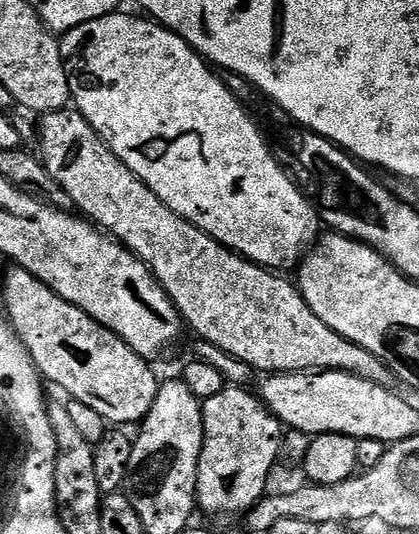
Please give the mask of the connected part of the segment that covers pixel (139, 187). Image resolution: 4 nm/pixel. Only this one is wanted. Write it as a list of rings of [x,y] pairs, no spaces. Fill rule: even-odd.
[[[76,108],[46,113],[41,122],[41,150],[47,172],[71,196],[74,207],[88,221],[108,232],[123,246],[129,247],[149,270],[157,277],[157,283],[164,288],[167,296],[177,305],[184,325],[189,326],[202,342],[209,342],[215,348],[223,348],[231,356],[251,364],[254,371],[269,374],[299,374],[302,372],[320,372],[323,370],[341,370],[344,374],[357,374],[380,386],[389,386],[391,375],[387,364],[379,360],[367,348],[339,336],[306,304],[304,296],[296,285],[288,282],[288,277],[266,270],[248,262],[234,250],[228,250],[198,226],[193,226],[183,216],[171,212],[163,200],[146,182],[140,182],[131,168],[119,160],[109,145],[95,132],[81,111]]]

